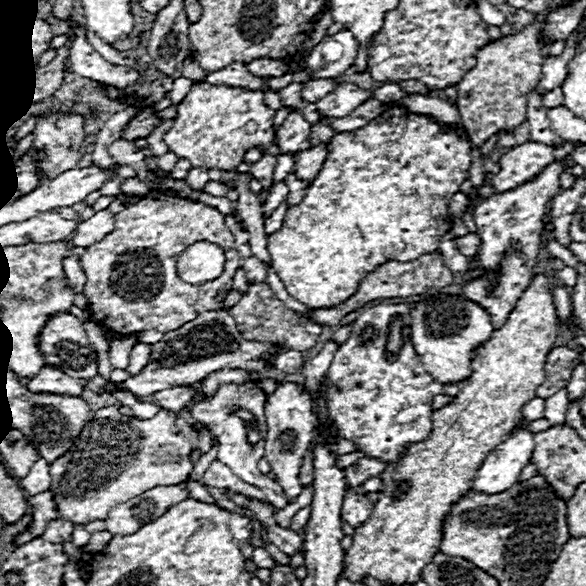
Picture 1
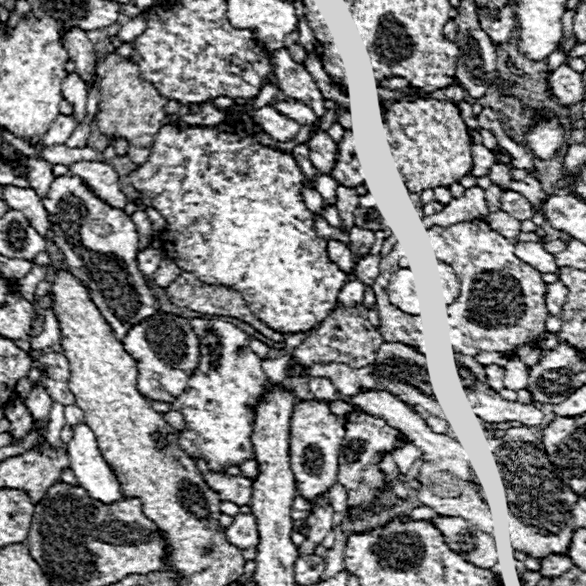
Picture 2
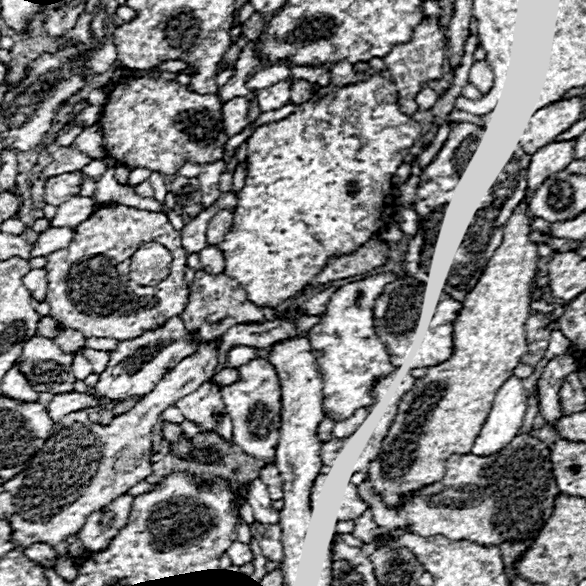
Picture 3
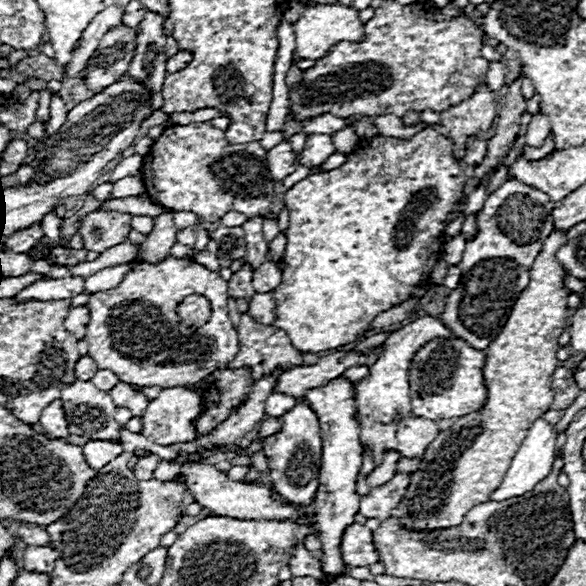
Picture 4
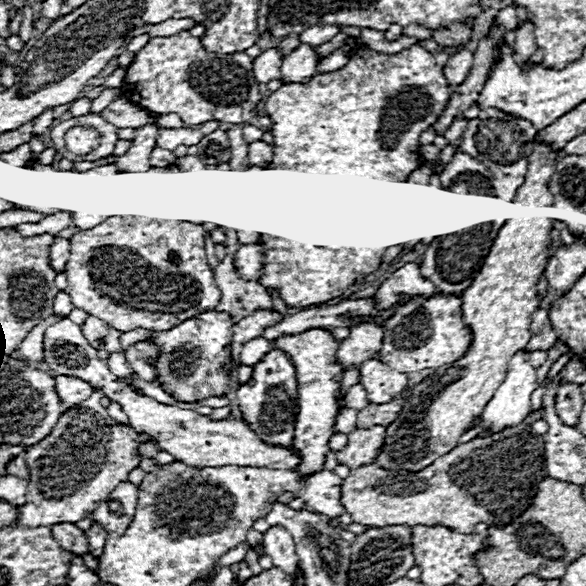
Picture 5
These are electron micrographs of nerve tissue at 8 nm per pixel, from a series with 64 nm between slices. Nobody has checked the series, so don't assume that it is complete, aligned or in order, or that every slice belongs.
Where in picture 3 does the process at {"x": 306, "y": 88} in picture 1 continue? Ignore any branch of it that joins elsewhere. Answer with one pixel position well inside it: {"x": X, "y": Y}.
{"x": 275, "y": 74}

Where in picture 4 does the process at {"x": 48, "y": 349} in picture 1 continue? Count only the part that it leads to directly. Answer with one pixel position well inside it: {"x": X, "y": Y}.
{"x": 90, "y": 411}

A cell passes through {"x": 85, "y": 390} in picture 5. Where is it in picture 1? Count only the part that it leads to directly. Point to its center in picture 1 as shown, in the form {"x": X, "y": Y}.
{"x": 211, "y": 342}

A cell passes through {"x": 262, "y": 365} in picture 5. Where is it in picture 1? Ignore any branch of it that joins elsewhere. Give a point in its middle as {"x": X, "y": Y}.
{"x": 290, "y": 424}

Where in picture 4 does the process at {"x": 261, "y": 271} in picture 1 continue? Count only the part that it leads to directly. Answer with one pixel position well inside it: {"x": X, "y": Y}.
{"x": 261, "y": 309}

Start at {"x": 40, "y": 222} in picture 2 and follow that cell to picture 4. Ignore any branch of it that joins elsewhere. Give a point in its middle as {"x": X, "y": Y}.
{"x": 575, "y": 208}

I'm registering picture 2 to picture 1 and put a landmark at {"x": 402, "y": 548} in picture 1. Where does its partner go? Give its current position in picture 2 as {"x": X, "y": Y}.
{"x": 193, "y": 568}

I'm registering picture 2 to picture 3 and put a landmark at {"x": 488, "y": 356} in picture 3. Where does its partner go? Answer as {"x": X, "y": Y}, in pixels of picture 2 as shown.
{"x": 100, "y": 392}

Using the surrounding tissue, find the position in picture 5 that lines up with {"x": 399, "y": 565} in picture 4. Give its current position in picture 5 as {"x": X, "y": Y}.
{"x": 371, "y": 511}

